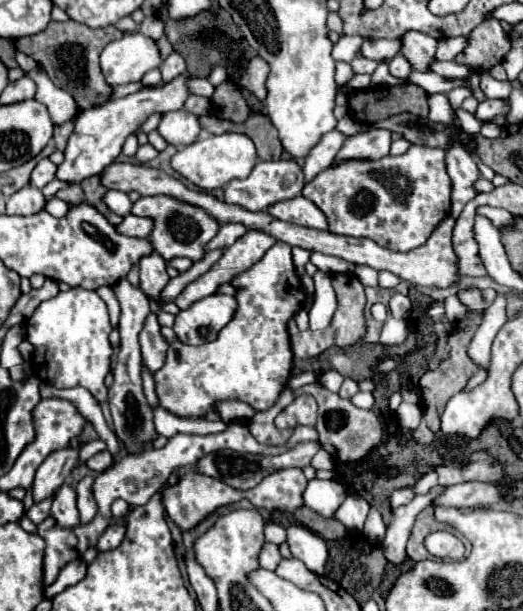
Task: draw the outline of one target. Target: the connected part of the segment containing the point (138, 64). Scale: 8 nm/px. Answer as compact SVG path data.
M141 33L111 41L101 53L101 71L107 85L127 85L141 81L143 75L161 65L157 43Z

